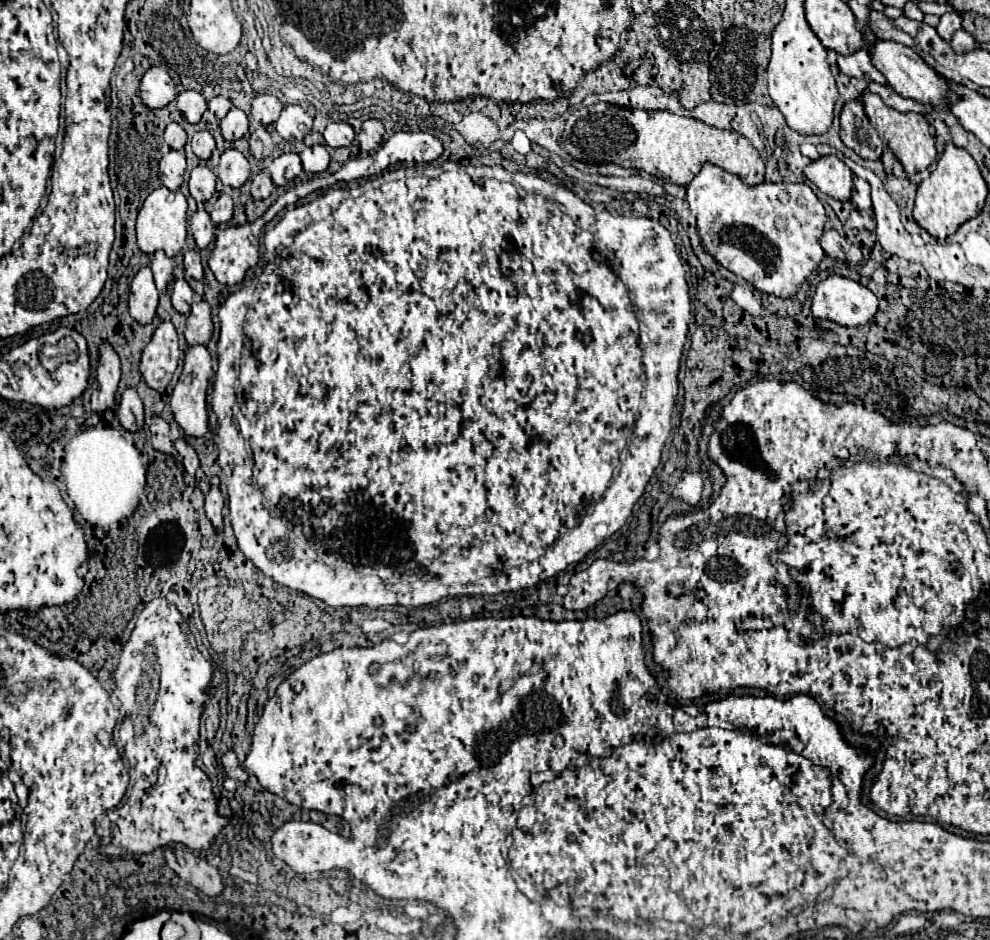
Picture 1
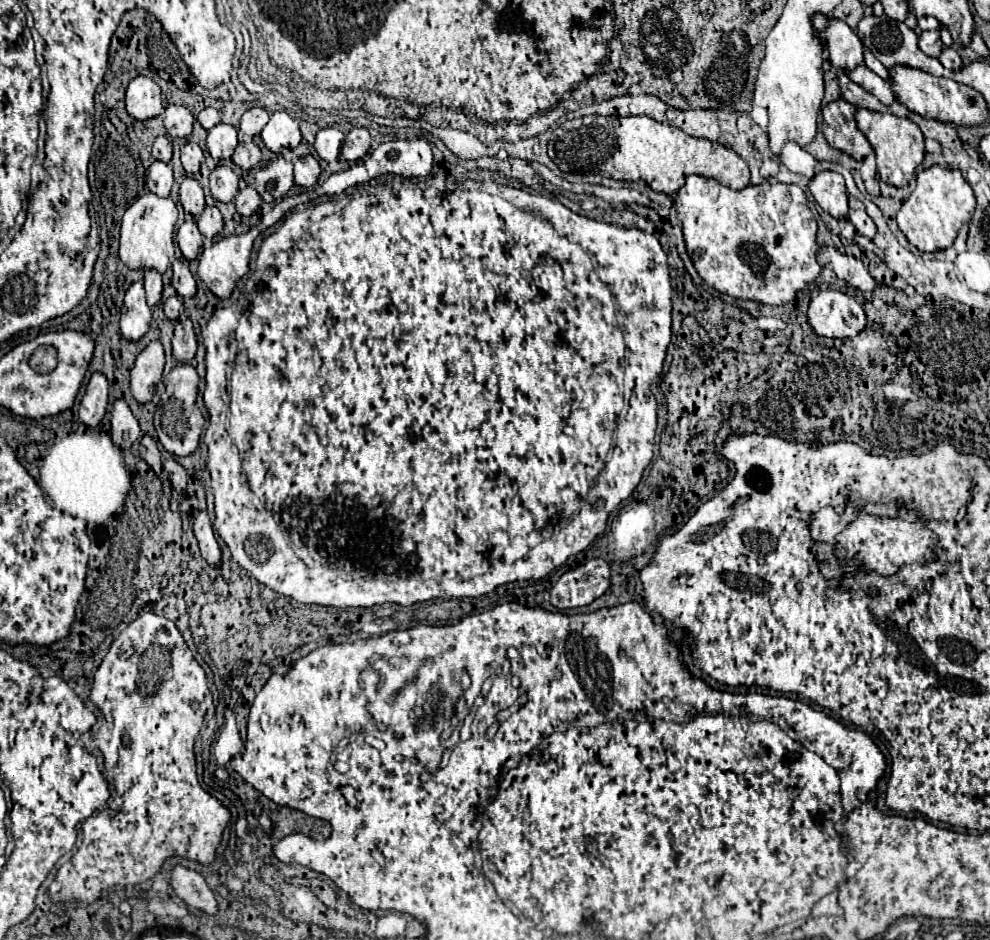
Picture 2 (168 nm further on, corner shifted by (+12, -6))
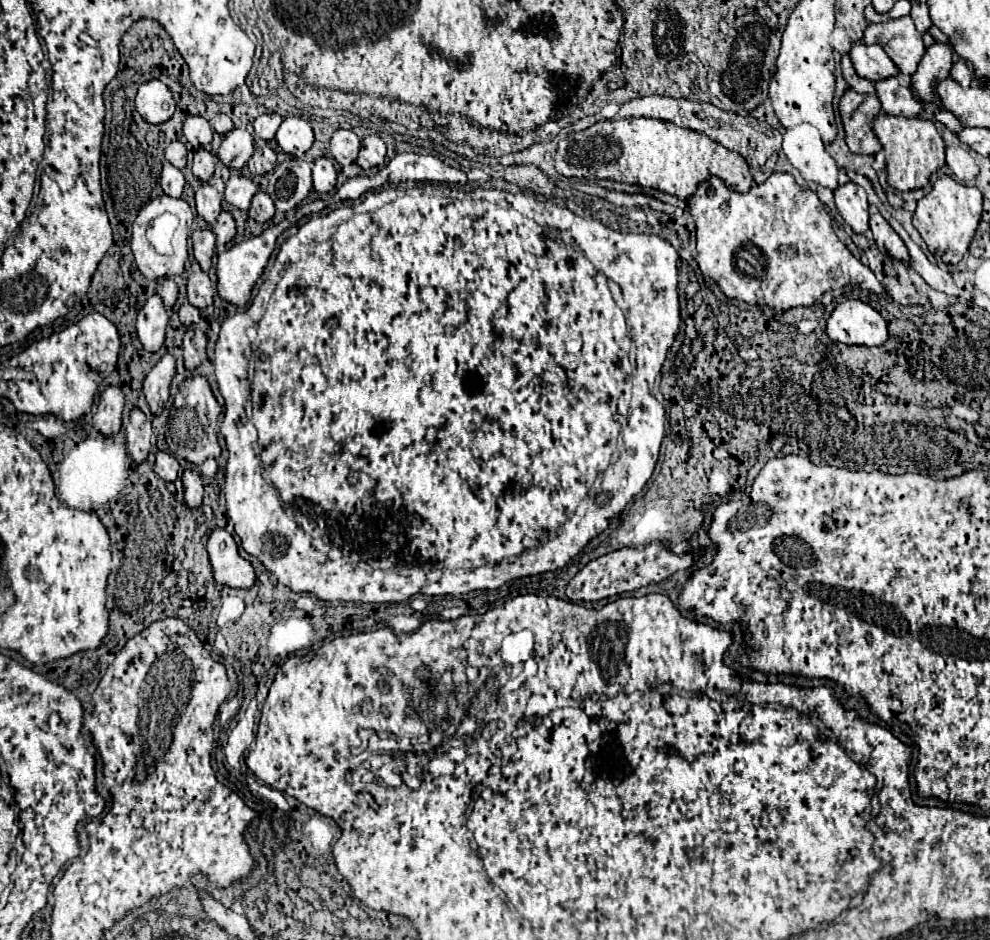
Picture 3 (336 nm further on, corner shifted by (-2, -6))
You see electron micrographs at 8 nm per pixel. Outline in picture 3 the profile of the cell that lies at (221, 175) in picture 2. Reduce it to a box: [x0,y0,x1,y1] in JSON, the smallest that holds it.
[226,173,258,211]

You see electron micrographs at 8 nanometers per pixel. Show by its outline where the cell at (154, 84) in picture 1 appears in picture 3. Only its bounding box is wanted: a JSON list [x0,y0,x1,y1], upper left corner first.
[136,79,176,123]

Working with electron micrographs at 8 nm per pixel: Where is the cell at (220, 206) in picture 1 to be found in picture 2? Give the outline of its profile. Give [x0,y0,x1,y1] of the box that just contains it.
[198,207,224,239]

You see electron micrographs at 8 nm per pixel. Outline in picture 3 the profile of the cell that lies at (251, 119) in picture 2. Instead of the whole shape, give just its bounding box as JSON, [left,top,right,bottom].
[254,113,282,141]

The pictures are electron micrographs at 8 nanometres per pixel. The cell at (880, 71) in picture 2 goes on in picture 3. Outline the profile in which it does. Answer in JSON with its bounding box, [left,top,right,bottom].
[934,109,964,133]

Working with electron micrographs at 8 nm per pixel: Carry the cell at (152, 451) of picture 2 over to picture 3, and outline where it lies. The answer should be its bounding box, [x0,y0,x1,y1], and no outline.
[154,451,180,481]

